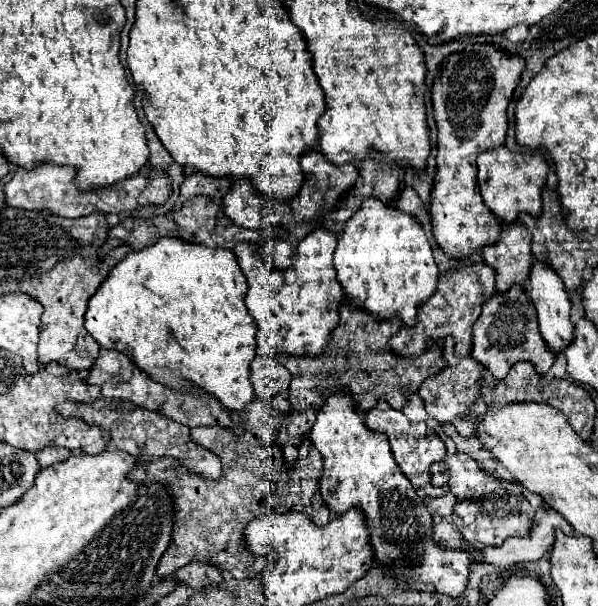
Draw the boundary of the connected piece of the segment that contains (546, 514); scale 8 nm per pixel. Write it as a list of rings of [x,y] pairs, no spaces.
[[[543,505],[535,513],[535,523],[529,537],[511,537],[501,547],[483,547],[483,559],[499,567],[539,561],[547,555],[549,545],[555,543],[555,529],[561,529],[565,535],[575,535],[573,527],[565,521],[563,515]]]

